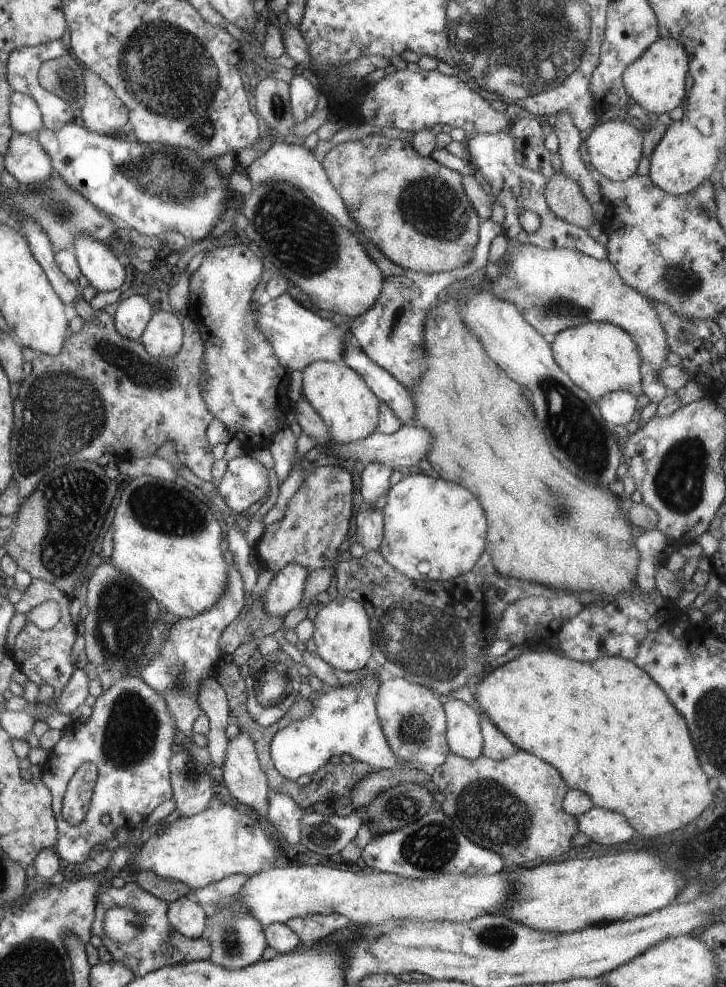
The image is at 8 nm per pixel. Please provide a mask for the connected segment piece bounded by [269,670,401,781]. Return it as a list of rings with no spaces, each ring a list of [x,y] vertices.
[[[374,670],[373,675],[348,687],[323,685],[315,693],[311,712],[278,730],[270,740],[270,757],[275,770],[282,777],[295,781],[302,774],[311,776],[312,772],[325,766],[331,756],[342,754],[349,754],[353,761],[364,762],[374,769],[401,766],[385,740],[376,713],[375,695],[383,678],[381,672]]]

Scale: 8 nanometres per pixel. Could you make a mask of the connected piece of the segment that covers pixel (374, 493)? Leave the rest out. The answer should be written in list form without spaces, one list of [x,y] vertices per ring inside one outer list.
[[[369,463],[364,466],[359,476],[359,490],[363,503],[377,507],[376,500],[389,490],[389,474],[392,468],[381,463]]]

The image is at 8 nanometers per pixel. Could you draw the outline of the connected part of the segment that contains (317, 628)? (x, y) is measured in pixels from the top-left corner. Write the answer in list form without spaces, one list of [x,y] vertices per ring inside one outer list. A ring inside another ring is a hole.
[[[337,596],[317,611],[312,623],[314,624],[312,638],[316,646],[315,653],[330,667],[349,672],[371,663],[373,642],[369,632],[369,617],[360,603]]]

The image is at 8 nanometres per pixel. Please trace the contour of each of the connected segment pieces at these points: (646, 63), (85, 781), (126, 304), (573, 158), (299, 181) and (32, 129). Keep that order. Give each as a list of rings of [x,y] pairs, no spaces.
[[[657,37],[633,62],[630,62],[622,74],[622,83],[631,103],[637,103],[645,112],[667,114],[675,106],[680,106],[685,94],[685,76],[688,73],[688,58],[681,43],[669,37]]]
[[[83,762],[69,778],[61,807],[61,816],[67,824],[76,825],[84,819],[97,773],[93,762]]]
[[[131,295],[119,300],[112,314],[115,330],[130,341],[137,340],[151,318],[151,306],[145,297]]]
[[[567,111],[555,115],[554,125],[550,128],[558,138],[558,153],[561,161],[559,172],[579,185],[583,196],[593,204],[602,201],[599,183],[593,179],[583,163],[578,148],[584,139],[583,132],[572,123]]]
[[[275,142],[258,158],[255,158],[247,166],[247,176],[253,186],[257,186],[268,181],[279,181],[290,184],[298,188],[309,200],[312,200],[322,211],[327,212],[337,222],[348,231],[356,233],[356,226],[341,200],[339,193],[329,182],[327,175],[324,173],[321,163],[319,163],[310,150],[301,147],[301,145],[285,144]]]
[[[12,91],[9,100],[8,115],[13,132],[35,136],[44,128],[41,111],[33,97]]]

